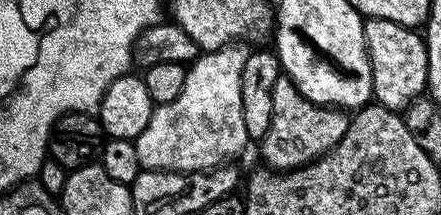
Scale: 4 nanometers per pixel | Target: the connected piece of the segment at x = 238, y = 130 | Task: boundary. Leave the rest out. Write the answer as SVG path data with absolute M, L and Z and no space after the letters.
M239 43L229 44L226 48L197 55L187 65L186 86L182 86L182 94L178 94L174 102L155 105L146 130L135 138L141 169L150 172L206 172L225 162L235 161L235 156L249 146L245 119L242 118L242 66L246 66L248 53L249 49Z

